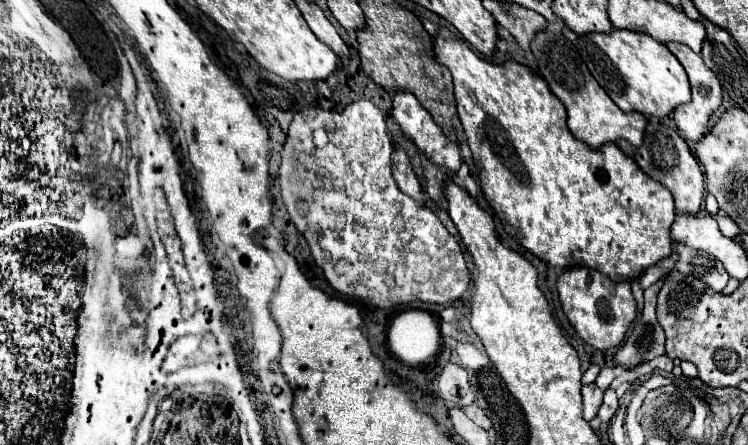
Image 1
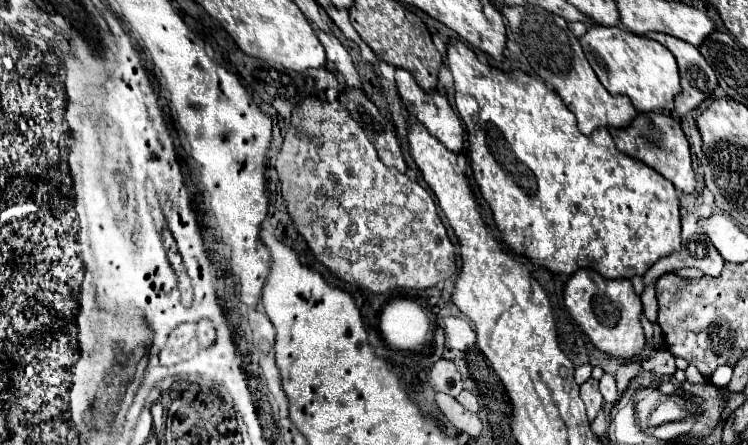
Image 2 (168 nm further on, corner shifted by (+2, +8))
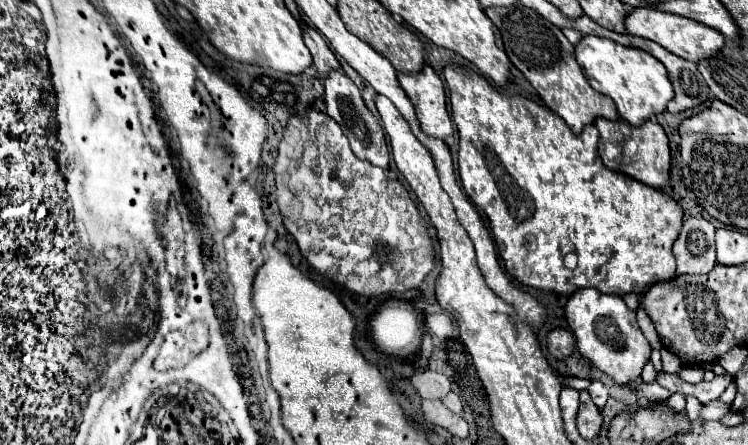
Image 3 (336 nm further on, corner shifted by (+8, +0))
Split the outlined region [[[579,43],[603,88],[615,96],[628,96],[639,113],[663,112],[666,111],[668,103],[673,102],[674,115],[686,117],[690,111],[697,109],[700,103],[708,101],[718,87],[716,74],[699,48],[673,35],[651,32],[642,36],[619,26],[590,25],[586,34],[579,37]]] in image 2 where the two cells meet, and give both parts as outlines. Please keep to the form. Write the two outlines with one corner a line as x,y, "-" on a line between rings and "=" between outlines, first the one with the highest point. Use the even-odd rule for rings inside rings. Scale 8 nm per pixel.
590,25
586,34
579,37
579,43
603,88
615,96
628,96
639,113
666,111
668,103
680,93
676,58
664,45
649,37
619,26
=
660,32
646,33
645,37
657,41
676,58
681,79
681,90
673,100
674,115
686,117
705,100
708,101
718,82
712,66
707,63
699,48

